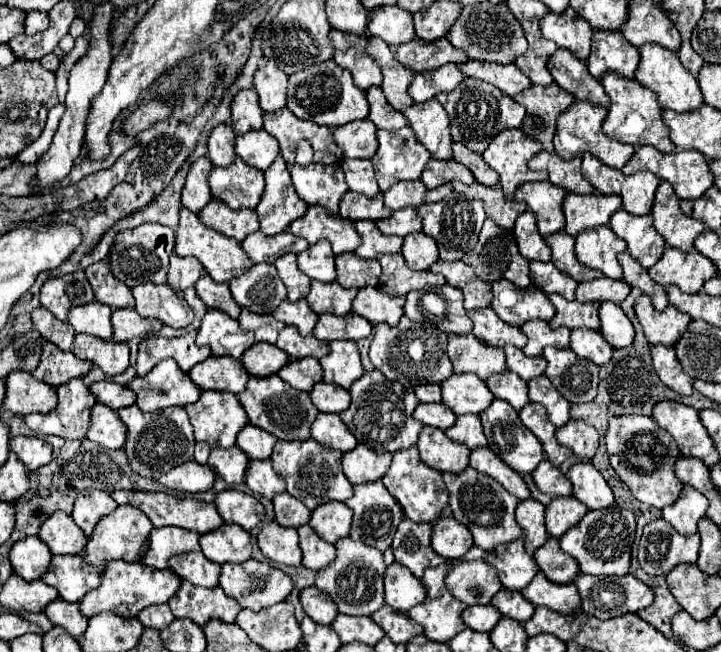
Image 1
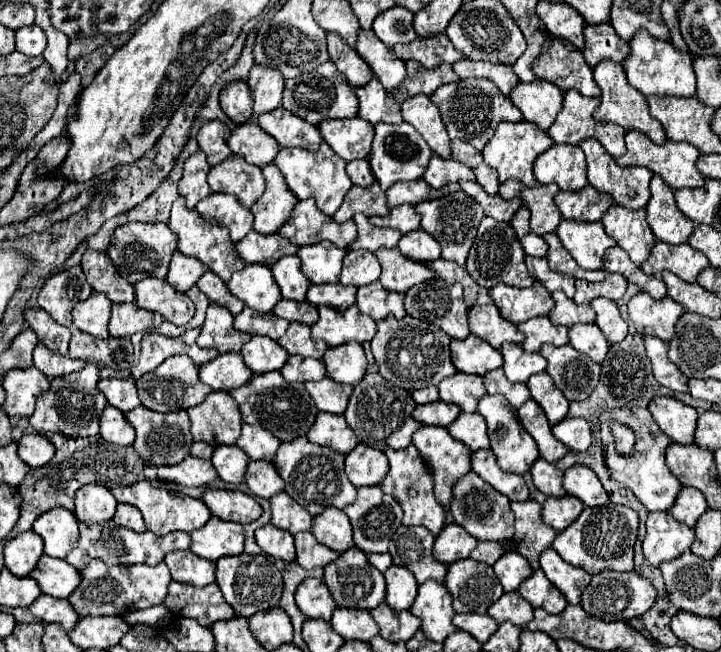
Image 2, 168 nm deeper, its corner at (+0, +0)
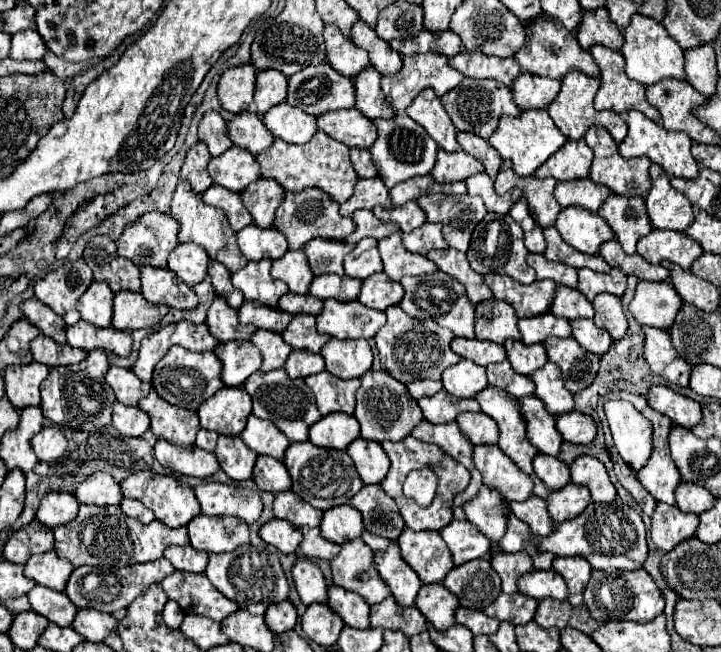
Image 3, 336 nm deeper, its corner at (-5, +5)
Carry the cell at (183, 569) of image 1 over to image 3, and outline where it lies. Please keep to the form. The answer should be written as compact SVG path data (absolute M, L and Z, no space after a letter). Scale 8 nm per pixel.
M168 546L164 550L164 558L170 560L176 570L194 574L202 574L208 564L208 554L192 550L192 546Z

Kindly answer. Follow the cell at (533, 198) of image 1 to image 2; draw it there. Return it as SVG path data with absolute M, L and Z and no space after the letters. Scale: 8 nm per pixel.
M513 179L507 183L501 183L499 187L499 195L503 199L511 199L511 197L523 199L525 207L531 211L531 231L537 235L555 231L563 219L553 203L553 197L557 191L559 187L555 185L523 187L523 183L513 181Z

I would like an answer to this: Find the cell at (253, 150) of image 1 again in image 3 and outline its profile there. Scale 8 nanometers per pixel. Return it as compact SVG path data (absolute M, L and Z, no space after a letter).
M254 110L236 114L230 122L226 122L226 128L228 128L230 140L236 146L252 152L254 156L266 150L274 140L272 132L262 124L260 116Z

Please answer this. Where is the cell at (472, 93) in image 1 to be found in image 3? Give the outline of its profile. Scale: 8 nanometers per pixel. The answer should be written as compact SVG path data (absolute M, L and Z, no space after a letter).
M464 78L456 88L452 88L448 94L442 96L442 104L448 112L448 116L452 118L454 126L460 132L472 132L478 134L482 138L490 138L490 134L496 130L500 116L508 114L508 116L518 116L520 110L512 100L512 92L508 86L504 86L502 82L494 82L494 80L472 80L472 78Z

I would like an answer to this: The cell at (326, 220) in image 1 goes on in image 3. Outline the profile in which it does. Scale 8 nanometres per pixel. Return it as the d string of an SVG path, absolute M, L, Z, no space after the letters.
M304 188L300 192L284 192L284 200L276 210L274 228L278 228L288 238L290 250L300 250L312 238L328 238L328 240L344 240L354 232L352 218L342 218L338 214L338 204L328 198L320 188Z

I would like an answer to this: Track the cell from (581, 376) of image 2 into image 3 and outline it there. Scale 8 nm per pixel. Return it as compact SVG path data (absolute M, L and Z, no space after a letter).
M548 338L544 342L544 348L548 354L548 360L560 366L566 390L574 394L592 384L600 362L596 354L586 352L572 338Z

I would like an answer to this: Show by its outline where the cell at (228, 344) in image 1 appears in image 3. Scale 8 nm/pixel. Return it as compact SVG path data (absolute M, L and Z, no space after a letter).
M218 296L214 298L212 306L208 308L206 324L218 342L230 342L238 338L238 330L240 330L238 312L229 306L224 298Z

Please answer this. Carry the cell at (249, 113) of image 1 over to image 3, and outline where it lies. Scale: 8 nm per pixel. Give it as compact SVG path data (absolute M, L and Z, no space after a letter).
M252 64L228 68L218 82L220 106L232 114L248 110L254 94L256 72Z

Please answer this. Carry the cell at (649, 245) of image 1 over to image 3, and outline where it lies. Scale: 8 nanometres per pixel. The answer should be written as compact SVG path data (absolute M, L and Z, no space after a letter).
M610 194L602 202L598 216L602 216L614 230L614 236L626 254L634 254L636 242L652 230L644 198L640 196L624 198L620 194Z

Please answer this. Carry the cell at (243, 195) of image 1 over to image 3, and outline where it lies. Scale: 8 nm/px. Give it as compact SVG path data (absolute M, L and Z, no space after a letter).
M230 146L222 156L208 164L212 180L232 192L242 192L250 182L260 178L260 166L254 156L238 146Z

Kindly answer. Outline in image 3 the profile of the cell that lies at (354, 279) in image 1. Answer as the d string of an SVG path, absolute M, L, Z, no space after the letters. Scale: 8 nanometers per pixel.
M364 238L356 248L344 258L344 270L352 278L366 280L368 276L382 272L382 258L378 254L378 242L374 238Z

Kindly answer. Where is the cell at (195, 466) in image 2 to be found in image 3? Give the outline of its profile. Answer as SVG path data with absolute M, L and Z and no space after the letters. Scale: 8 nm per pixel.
M160 438L158 444L154 446L154 454L162 466L166 466L174 472L186 474L186 476L208 478L220 470L216 456L212 452L200 450L198 446L180 448L180 446L172 446L172 442L164 442Z

